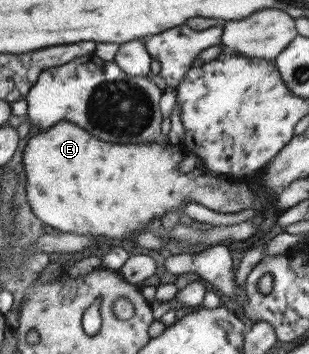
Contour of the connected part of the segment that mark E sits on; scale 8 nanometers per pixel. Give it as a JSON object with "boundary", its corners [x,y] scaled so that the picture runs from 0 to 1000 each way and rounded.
{"boundary":[[[197,339],[155,367],[126,370],[97,387],[81,410],[71,469],[81,486],[84,559],[104,605],[181,650],[294,661],[304,669],[337,667],[362,678],[421,675],[456,655],[476,627],[508,621],[534,599],[576,599],[589,610],[605,565],[709,602],[761,602],[793,588],[845,590],[832,556],[816,551],[790,511],[702,500],[654,475],[583,492],[570,472],[592,444],[576,410],[553,410],[540,395],[362,407],[317,395],[233,345]]]}

